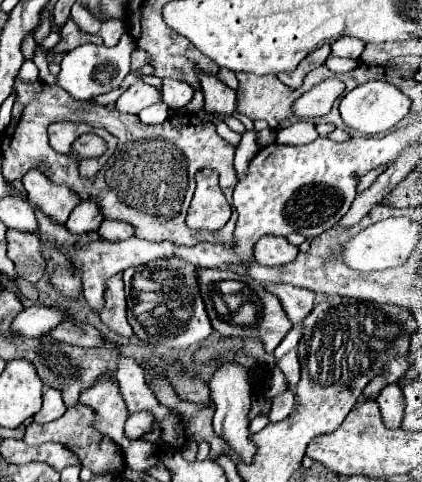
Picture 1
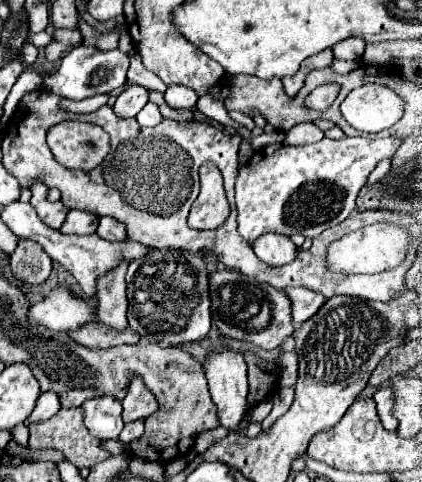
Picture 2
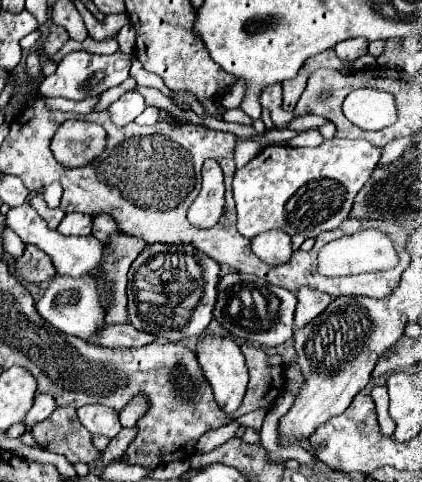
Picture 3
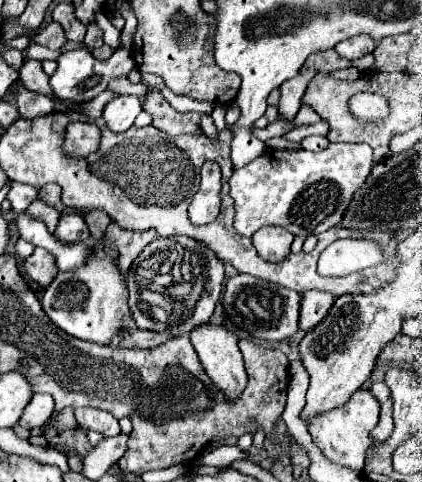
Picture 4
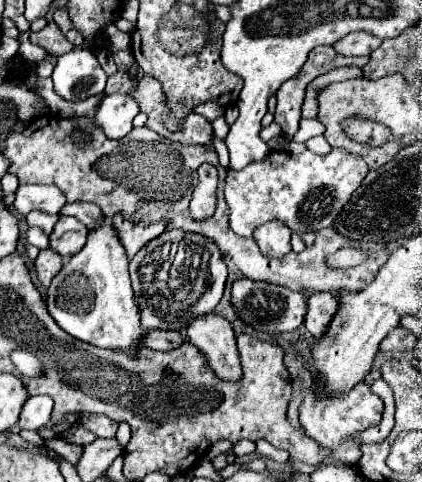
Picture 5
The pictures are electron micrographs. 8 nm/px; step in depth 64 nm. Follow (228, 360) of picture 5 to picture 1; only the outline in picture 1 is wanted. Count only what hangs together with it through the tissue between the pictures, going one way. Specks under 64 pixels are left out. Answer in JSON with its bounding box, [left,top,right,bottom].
[210,364,256,464]

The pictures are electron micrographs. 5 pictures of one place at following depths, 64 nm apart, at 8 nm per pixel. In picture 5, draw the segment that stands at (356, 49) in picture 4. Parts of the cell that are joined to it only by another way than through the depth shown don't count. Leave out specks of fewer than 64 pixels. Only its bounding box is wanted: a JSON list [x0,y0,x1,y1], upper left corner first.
[334,32,382,56]

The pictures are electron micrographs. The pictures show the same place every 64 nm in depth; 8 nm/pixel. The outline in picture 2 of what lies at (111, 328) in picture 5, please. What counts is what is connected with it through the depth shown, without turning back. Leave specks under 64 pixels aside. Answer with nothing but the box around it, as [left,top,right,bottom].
[28,288,92,332]

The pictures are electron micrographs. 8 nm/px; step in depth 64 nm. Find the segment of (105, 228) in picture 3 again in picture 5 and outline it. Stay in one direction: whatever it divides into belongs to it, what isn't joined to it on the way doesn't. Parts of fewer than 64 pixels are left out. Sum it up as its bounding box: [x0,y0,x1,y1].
[60,202,104,230]

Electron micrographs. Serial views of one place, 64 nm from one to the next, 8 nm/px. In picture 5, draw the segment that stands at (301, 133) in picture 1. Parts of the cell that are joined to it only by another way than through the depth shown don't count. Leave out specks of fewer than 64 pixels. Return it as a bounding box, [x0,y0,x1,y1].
[306,136,332,154]

